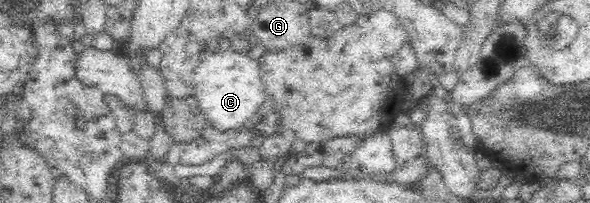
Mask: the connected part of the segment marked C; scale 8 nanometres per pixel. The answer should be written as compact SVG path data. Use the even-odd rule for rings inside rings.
M232 49L214 54L203 54L200 64L195 68L193 96L198 109L217 132L235 131L250 117L257 114L267 92L262 80L260 65L243 52Z

